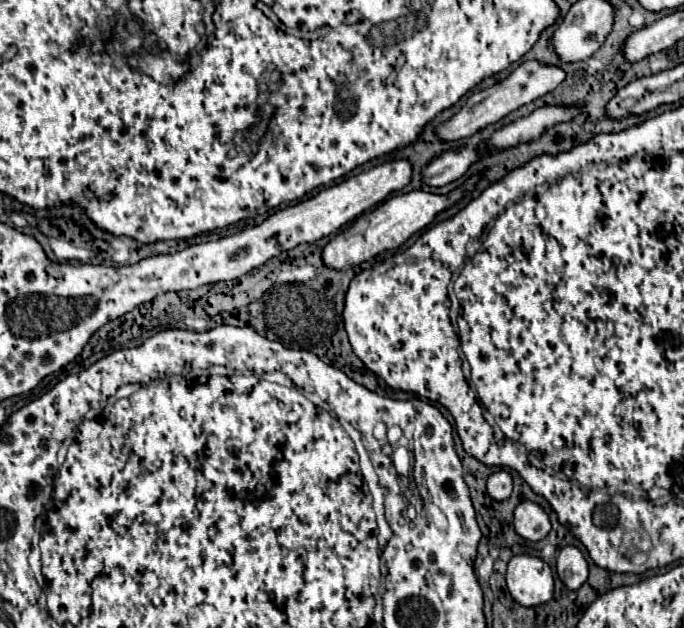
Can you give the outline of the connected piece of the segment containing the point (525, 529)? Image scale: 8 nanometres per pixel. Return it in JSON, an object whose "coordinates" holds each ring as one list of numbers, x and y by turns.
{"coordinates":[[523,501,515,509,513,527,515,527,515,533,519,537,523,537,527,541,533,541,533,543,541,541,551,531,549,515,543,511,543,507,539,507,533,501]]}

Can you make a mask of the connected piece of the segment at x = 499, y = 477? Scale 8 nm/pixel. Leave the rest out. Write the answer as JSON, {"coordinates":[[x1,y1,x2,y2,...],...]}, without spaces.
{"coordinates":[[497,471,487,479,487,493,495,501,505,501,511,495,511,475,507,471]]}

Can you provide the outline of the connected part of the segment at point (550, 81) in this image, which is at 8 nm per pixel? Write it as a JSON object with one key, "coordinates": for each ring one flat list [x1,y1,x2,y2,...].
{"coordinates":[[523,61,507,79,495,83,489,89,483,89,479,93,473,93,467,99,467,103,463,105,463,109,453,119,445,121,437,129,437,135,443,141,455,141,455,139,461,139,461,137,469,137,469,135,477,133,479,129,483,129,483,127,487,127,491,123,497,123,501,117,505,117,507,113,519,109,521,105,531,103,533,99,537,99,537,97,553,91,563,79,565,79,565,71,561,67,545,65,541,61]]}

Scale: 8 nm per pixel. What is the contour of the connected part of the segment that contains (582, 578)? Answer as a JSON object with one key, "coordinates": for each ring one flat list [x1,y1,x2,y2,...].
{"coordinates":[[569,545,559,551,557,575,565,583,565,587,571,591,579,589,587,581,587,559,583,557,583,553,577,547]]}

